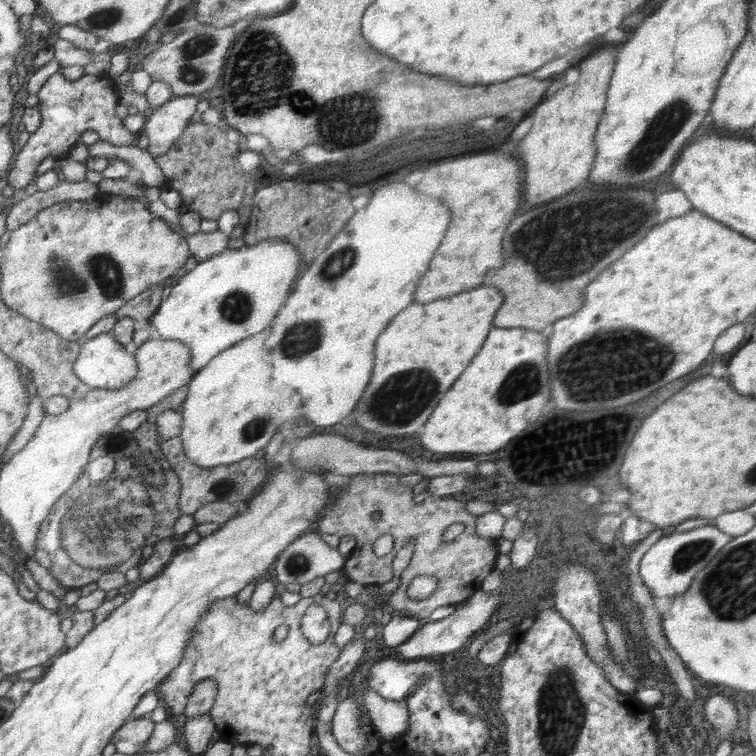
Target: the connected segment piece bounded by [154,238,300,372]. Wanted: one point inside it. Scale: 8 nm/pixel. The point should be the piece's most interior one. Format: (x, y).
(236, 294)

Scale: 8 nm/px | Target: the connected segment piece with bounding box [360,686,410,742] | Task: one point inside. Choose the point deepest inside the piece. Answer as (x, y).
(390, 718)

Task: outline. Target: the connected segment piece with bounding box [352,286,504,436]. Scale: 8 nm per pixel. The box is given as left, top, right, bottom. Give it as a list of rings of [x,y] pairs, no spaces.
[[[480,286],[452,298],[408,306],[408,310],[384,330],[384,338],[380,338],[380,346],[376,346],[376,350],[380,350],[376,378],[372,378],[372,386],[364,392],[364,402],[357,402],[360,406],[353,410],[356,424],[376,436],[414,434],[422,428],[446,390],[480,352],[502,300],[504,294],[498,288]]]

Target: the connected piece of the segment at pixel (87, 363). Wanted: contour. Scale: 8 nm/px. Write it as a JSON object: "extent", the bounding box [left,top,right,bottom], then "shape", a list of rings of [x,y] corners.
{"extent":[75,333,139,390],"shape":[[[103,333],[91,340],[83,341],[83,353],[76,361],[75,371],[80,378],[93,389],[106,388],[110,390],[122,390],[132,384],[139,376],[139,358],[126,350],[112,334]]]}

